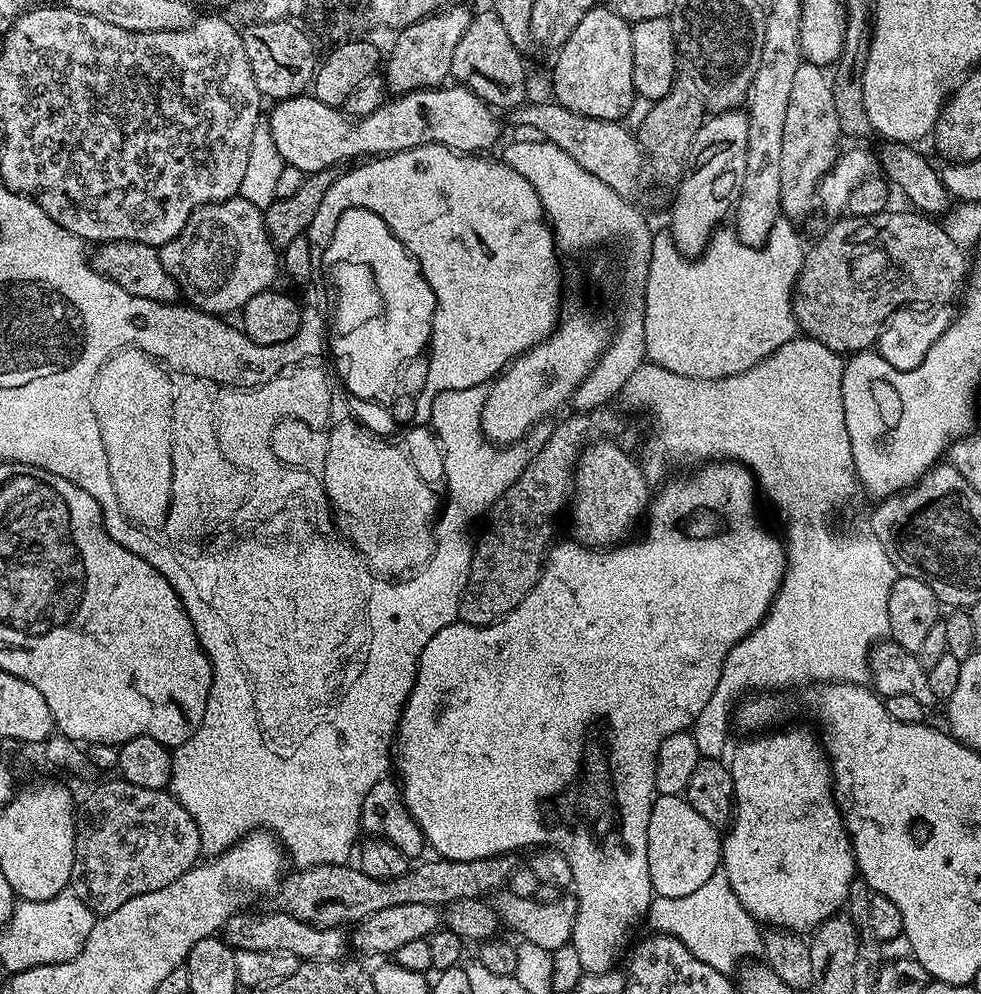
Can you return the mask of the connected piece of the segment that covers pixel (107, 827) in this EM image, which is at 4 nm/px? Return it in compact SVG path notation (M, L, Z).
M113 778L105 784L100 784L88 797L84 800L84 805L79 805L78 815L76 817L76 845L74 846L74 862L72 863L72 883L70 891L87 906L90 911L95 912L97 917L110 914L114 910L118 910L118 906L130 902L130 898L138 898L138 894L150 894L154 890L162 890L162 886L170 886L170 882L174 882L178 878L182 878L182 874L186 874L191 868L196 867L201 859L200 851L200 835L198 834L198 826L194 822L194 818L190 818L190 814L186 814L184 807L178 803L167 790L146 790L146 786L134 786L130 782Z

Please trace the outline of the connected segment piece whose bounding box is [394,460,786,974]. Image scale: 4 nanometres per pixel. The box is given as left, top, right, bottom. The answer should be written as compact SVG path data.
M714 460L697 468L700 469L689 480L669 479L663 485L665 488L651 497L646 512L648 536L603 550L588 548L579 542L553 543L538 582L509 616L497 624L489 624L487 628L457 622L438 630L438 634L426 642L426 650L422 650L416 681L396 730L394 752L398 760L400 756L398 783L404 793L404 804L418 822L427 847L431 851L433 848L437 857L477 860L512 854L517 851L515 848L528 848L531 844L554 846L567 856L573 868L575 890L588 896L588 904L580 902L576 905L570 941L570 946L578 954L578 962L582 962L588 974L617 967L616 959L624 951L625 955L633 943L631 932L635 930L636 923L647 917L648 907L652 905L654 893L648 865L648 827L656 792L658 750L670 734L691 729L695 724L698 714L702 714L702 706L710 702L718 686L718 678L730 650L764 621L764 615L780 593L780 583L784 580L785 545L781 537L779 540L774 533L767 532L756 517L756 477L735 460Z

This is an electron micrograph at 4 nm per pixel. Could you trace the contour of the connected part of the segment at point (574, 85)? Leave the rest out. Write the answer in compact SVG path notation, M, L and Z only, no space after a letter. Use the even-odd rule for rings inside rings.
M606 6L591 8L574 26L574 34L566 38L566 42L559 45L556 65L552 68L552 92L557 104L572 110L575 114L588 115L590 118L623 121L631 103L637 94L634 90L634 50L630 46L632 24L623 20L614 10Z

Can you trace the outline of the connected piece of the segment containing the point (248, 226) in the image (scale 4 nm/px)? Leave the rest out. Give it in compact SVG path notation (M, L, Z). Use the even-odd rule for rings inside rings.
M240 196L217 204L204 204L188 219L186 226L170 242L159 245L162 266L174 278L179 295L193 308L223 317L224 312L239 313L254 294L269 291L278 276L278 249L266 230L264 213Z

